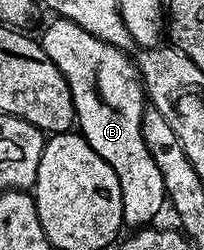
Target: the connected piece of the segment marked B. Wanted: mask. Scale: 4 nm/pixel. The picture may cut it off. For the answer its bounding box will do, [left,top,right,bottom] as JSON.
[39,16,167,230]

